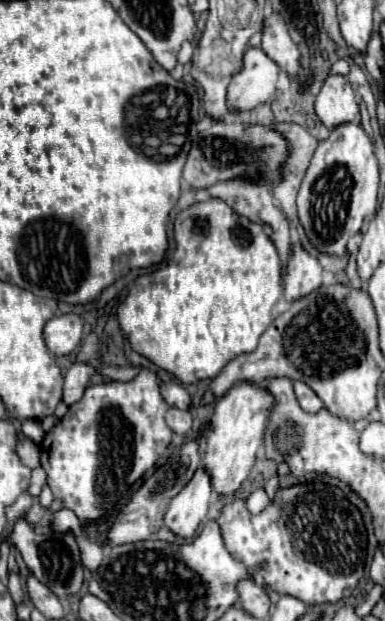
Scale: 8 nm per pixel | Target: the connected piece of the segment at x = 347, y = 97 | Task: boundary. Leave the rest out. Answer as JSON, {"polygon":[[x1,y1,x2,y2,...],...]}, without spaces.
{"polygon":[[328,75,316,97,316,115,328,129,358,119,360,109,344,75]]}

